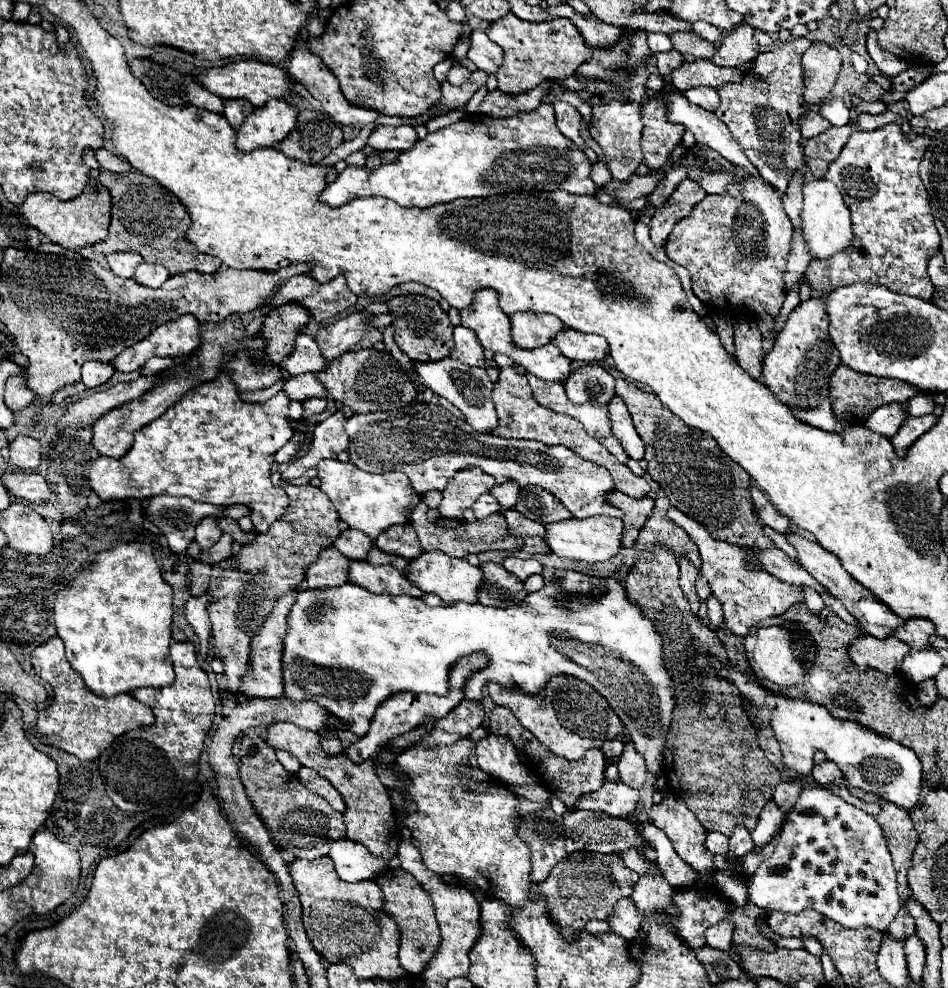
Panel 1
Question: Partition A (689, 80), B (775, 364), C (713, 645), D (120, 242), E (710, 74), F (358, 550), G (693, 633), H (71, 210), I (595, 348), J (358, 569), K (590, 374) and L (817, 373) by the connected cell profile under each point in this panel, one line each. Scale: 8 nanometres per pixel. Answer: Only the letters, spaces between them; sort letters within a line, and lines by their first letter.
A E
B L
C G
D
F
H
I
J
K

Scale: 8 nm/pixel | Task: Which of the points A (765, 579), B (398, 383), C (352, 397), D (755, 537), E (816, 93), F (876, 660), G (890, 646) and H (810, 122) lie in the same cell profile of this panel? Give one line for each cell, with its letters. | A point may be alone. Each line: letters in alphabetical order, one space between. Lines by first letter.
A
B C
D
E
F G
H

